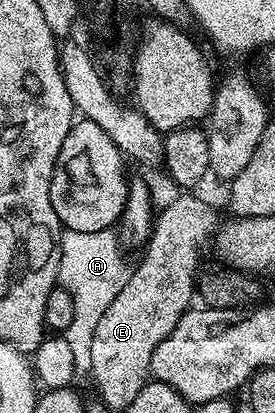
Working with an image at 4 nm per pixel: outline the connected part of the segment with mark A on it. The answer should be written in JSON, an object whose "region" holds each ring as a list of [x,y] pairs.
{"region":[[[65,229],[60,238],[59,272],[57,283],[70,292],[74,300],[74,317],[69,328],[62,332],[73,352],[74,380],[91,377],[91,343],[94,331],[104,316],[104,311],[116,299],[132,274],[131,263],[127,263],[119,235],[113,230],[70,230]]]}

